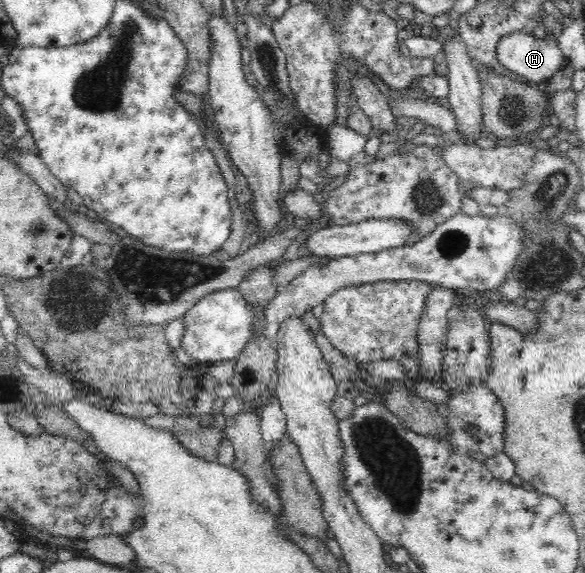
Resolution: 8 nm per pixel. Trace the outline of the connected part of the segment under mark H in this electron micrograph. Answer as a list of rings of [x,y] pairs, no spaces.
[[[526,32],[503,36],[497,44],[497,60],[517,77],[534,85],[547,83],[558,70],[569,64],[557,40],[537,39]]]

